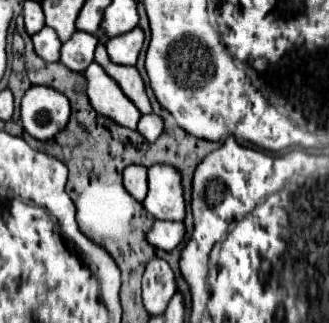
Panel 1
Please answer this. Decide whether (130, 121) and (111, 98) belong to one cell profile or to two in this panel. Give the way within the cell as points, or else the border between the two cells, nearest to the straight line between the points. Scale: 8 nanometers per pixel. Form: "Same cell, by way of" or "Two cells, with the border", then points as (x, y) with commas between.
Same cell, by way of (120, 111)

